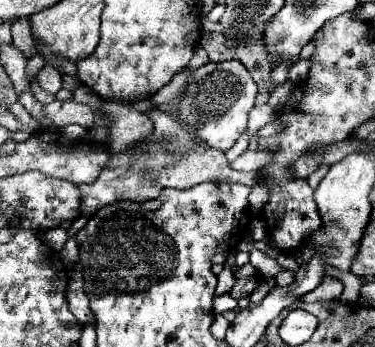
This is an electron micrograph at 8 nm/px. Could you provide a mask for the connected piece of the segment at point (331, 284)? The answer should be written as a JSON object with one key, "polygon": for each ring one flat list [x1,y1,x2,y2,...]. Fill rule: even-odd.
{"polygon":[[327,276,327,278,323,278,319,288,305,294,301,300,339,300,342,292,343,284,341,284,341,280]]}

